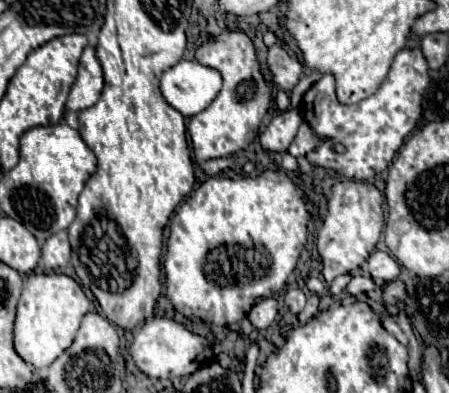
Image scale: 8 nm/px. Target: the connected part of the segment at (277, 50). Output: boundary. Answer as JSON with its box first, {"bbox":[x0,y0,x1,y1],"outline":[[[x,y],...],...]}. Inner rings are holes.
{"bbox":[266,44,302,90],"outline":[[[280,44],[268,50],[266,66],[272,74],[274,84],[278,84],[282,90],[292,90],[298,84],[300,74],[302,74],[302,66],[294,58],[290,58]]]}

